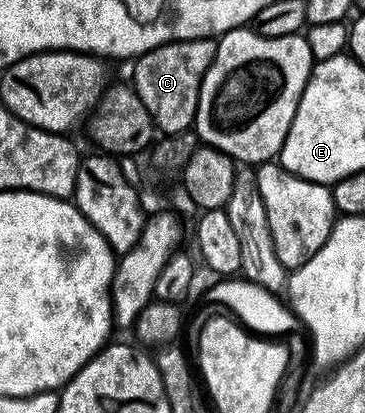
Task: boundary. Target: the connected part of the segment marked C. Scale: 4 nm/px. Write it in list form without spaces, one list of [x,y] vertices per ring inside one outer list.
[[[214,38],[187,39],[155,47],[132,62],[131,88],[143,99],[158,134],[184,133],[194,128],[203,75],[207,75],[216,50]]]

